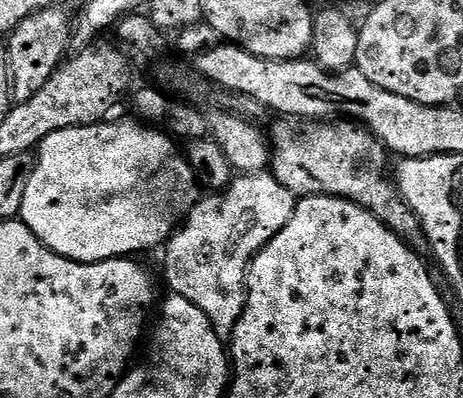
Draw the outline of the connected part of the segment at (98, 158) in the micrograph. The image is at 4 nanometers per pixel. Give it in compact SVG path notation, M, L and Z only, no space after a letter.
M135 118L116 119L92 123L88 127L71 127L58 129L58 133L50 133L39 145L38 154L35 156L36 168L30 177L30 185L26 185L26 197L22 197L19 220L27 225L56 255L73 259L75 263L101 263L107 259L139 256L139 251L152 251L163 248L177 230L178 224L187 216L188 210L198 202L198 180L191 163L183 154L176 152L177 144L172 136L163 131L149 127Z

